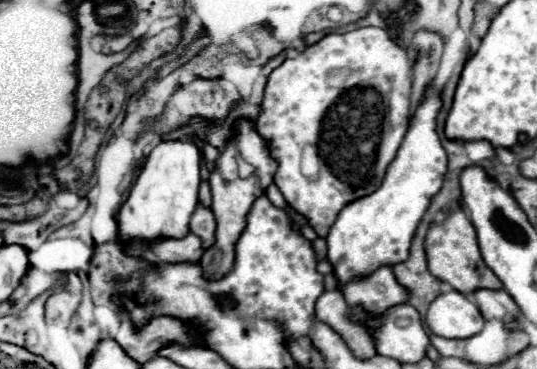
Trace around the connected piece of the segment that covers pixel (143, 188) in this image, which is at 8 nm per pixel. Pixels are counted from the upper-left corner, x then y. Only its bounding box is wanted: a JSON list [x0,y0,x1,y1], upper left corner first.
[119,140,199,256]

